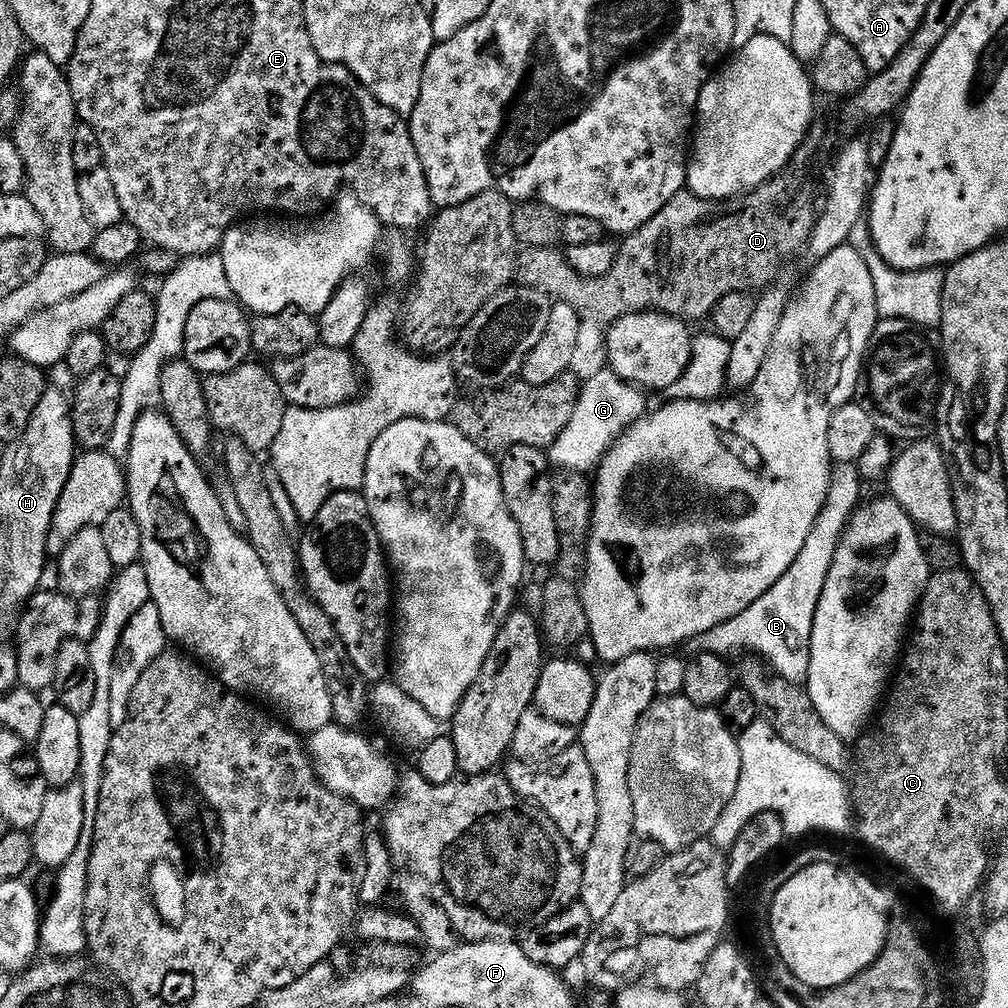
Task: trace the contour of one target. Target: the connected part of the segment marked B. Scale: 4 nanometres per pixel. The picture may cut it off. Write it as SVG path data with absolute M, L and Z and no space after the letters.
M855 463L839 465L832 473L826 502L790 570L786 570L786 574L782 574L782 578L778 578L778 582L774 582L774 586L770 586L770 590L766 590L766 594L762 594L754 606L742 610L742 614L730 618L730 622L689 640L687 651L690 650L692 654L713 652L715 656L725 658L732 658L735 652L751 654L774 670L779 679L803 685L810 670L815 612L830 574L830 566L834 566L834 554L838 554L840 540L853 514L861 507L860 487L862 481Z

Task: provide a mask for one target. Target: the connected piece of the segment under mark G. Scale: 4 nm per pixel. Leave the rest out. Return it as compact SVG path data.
M609 368L583 381L569 425L548 449L549 461L565 471L593 473L621 434L647 413L646 396L643 389L618 377Z

